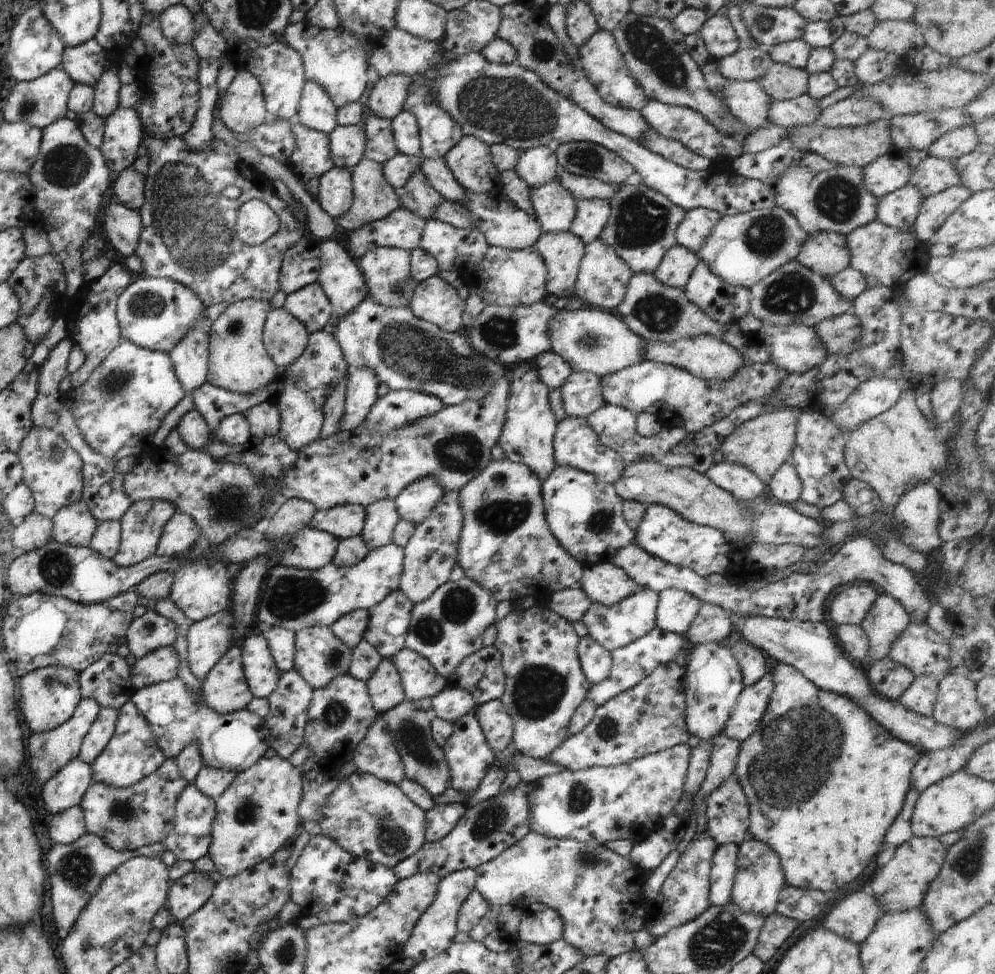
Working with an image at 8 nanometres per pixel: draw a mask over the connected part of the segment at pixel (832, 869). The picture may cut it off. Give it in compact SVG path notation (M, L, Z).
M771 661L771 678L775 689L767 702L767 709L763 719L760 721L756 732L740 743L738 758L735 764L735 778L740 783L744 794L748 799L749 833L756 839L765 842L778 855L781 867L785 876L785 884L794 888L812 888L812 890L838 890L844 884L854 882L868 866L868 862L876 856L876 852L882 848L884 834L892 826L894 818L900 814L906 794L912 788L910 777L915 764L921 757L921 751L911 744L896 738L890 731L887 731L879 722L876 722L868 711L857 705L854 699L832 691L825 691L817 687L810 679L800 674L793 666Z

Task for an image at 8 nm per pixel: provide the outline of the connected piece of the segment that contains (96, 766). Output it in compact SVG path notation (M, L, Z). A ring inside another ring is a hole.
M132 701L124 703L118 711L114 734L91 765L94 783L125 789L156 772L167 758L158 746L145 716L132 704Z

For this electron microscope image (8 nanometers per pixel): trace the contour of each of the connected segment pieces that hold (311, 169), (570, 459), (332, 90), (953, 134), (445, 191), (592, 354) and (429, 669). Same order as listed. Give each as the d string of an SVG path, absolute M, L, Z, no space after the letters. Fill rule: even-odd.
M297 114L289 121L296 143L288 158L290 170L303 182L313 200L317 200L319 188L316 181L335 166L331 159L329 136L304 126Z
M566 417L557 423L553 438L554 460L558 467L577 468L578 470L597 476L602 482L613 485L624 472L628 459L621 457L615 450L610 450L598 438L585 418Z
M307 21L290 23L283 32L281 40L291 46L302 57L305 78L315 82L326 91L335 102L336 108L353 103L365 97L368 91L368 62L365 52L359 45L360 36L338 26L336 29L321 29Z
M966 125L949 130L937 138L926 150L928 156L954 162L961 156L973 152L979 140L972 126Z
M442 157L424 159L420 169L430 186L437 190L444 199L453 203L463 203L465 200L465 189L454 178Z
M595 308L559 310L550 321L548 334L551 350L559 354L573 372L588 371L602 378L645 360L645 340L610 311Z
M404 648L393 654L390 660L401 676L406 698L412 702L432 698L447 686L447 680L421 654L412 649Z

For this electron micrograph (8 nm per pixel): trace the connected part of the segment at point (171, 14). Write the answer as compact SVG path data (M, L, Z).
M181 2L159 14L159 24L169 41L191 47L195 36L195 16Z

